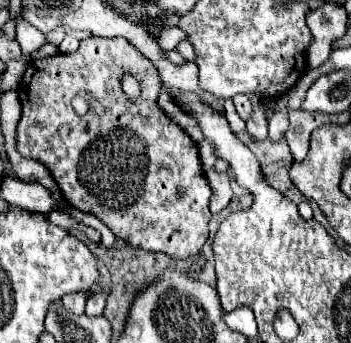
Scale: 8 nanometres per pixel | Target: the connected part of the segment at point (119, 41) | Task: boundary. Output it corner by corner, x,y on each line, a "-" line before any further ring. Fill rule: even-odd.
92,36
92,38
82,40
80,48
76,52
72,52
72,54
58,54
58,56
44,58
44,60
30,60
28,68
26,68
24,76
22,76
20,88
18,88
18,98
20,98
20,104
22,104
22,118
20,118
18,130
16,130
16,150
24,158
32,158
32,160
44,164
48,168
48,172
52,174
52,178
56,180
64,200
70,206
74,206
76,210
86,212
86,214
94,214
96,218
100,218
114,232
116,238
128,242
134,248
146,250
146,252
164,252
170,258
186,260
186,258
196,256
200,252
200,248
204,246
206,238
208,238
208,220
210,220
208,202
210,202
210,196
212,196
212,188
208,186
208,180
206,180
206,176
204,176
204,172
200,168
196,144
168,116
164,116
164,112
158,108
156,98
158,98
158,88
160,86
162,86
162,80
160,80
158,70
154,68
154,64
150,60
146,60
132,44
128,44
126,38
110,38
108,40
108,38
-
122,72
130,72
134,76
144,76
144,92
134,102
126,100
124,94
122,94
122,88
120,88
120,74
-
178,186
184,188
182,198
176,196

